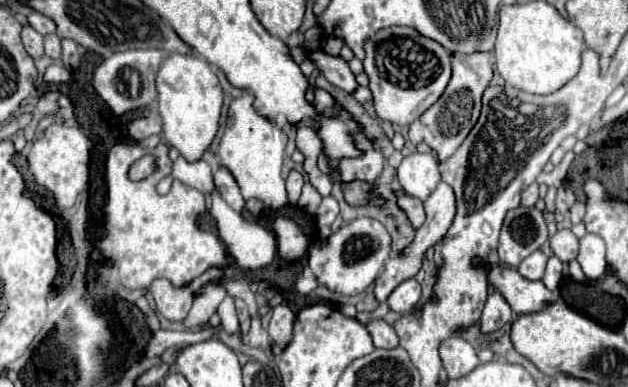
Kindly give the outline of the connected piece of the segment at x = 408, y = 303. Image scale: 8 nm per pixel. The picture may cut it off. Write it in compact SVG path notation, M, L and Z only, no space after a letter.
M414 278L404 280L400 286L394 288L394 292L388 296L390 310L398 314L408 314L420 300L420 284Z

